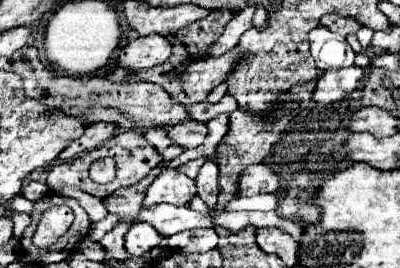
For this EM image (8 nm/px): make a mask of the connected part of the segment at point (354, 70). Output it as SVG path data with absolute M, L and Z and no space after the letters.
M351 66L345 70L327 70L319 76L313 98L323 104L341 100L343 96L355 92L365 80L365 68Z

